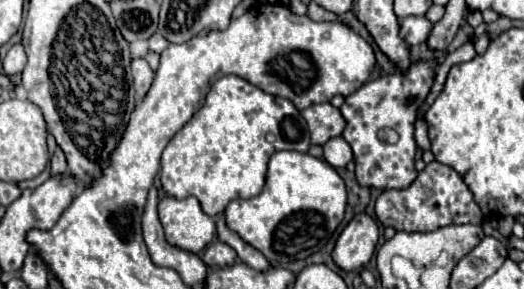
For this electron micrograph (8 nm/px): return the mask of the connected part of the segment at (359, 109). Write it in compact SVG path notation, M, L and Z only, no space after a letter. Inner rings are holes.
M433 59L413 61L405 71L397 71L391 75L383 75L375 81L369 81L349 97L341 105L341 115L347 121L343 131L343 139L353 149L353 161L357 165L355 177L361 187L375 189L405 189L413 177L417 177L415 169L415 123L419 119L419 107L423 107L433 81L435 81L437 63ZM381 129L393 129L399 135L397 143L387 143L379 139Z

